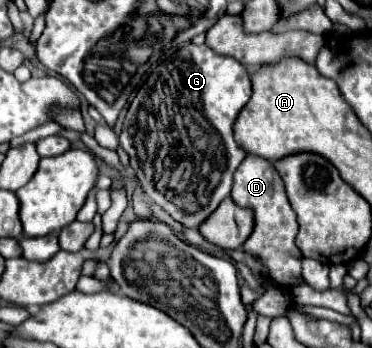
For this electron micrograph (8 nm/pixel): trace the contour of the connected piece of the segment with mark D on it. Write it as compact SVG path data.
M247 155L243 159L243 163L237 167L237 171L233 173L231 199L243 209L251 209L253 217L255 217L253 233L249 235L249 239L243 243L241 249L247 255L257 257L257 261L267 269L267 277L277 287L295 289L295 287L303 285L305 283L305 279L301 275L303 253L297 251L297 243L295 243L299 225L295 219L295 211L291 209L291 205L287 201L283 181L277 175L277 171L273 169L273 163L263 157Z

